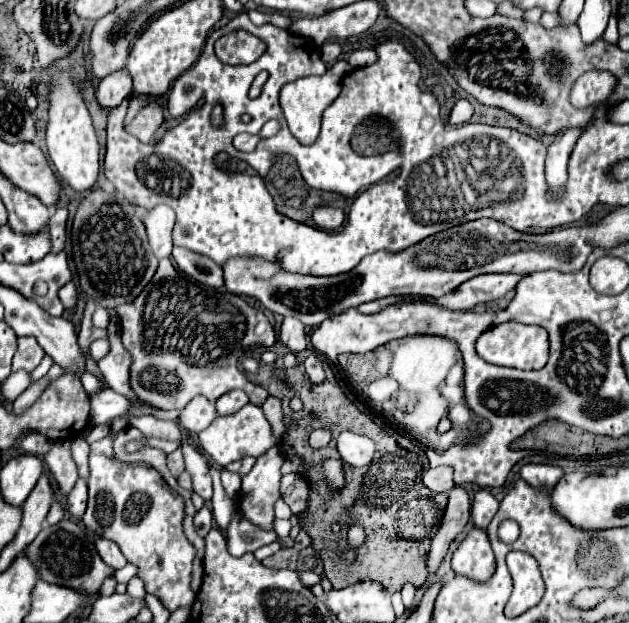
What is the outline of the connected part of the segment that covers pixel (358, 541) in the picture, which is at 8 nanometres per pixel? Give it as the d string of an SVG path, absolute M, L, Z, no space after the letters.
M349 525L349 527L347 527L347 535L349 535L349 545L351 545L351 547L363 545L363 535L365 535L365 531L363 531L361 525Z

